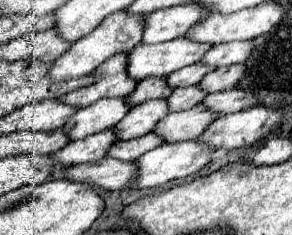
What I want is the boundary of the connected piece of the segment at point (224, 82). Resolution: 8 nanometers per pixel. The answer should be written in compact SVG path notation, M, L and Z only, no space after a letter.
M233 64L233 66L225 66L225 68L217 68L211 74L205 74L203 80L197 84L203 92L211 94L211 92L221 92L227 88L233 88L241 78L243 78L245 66L241 64Z

